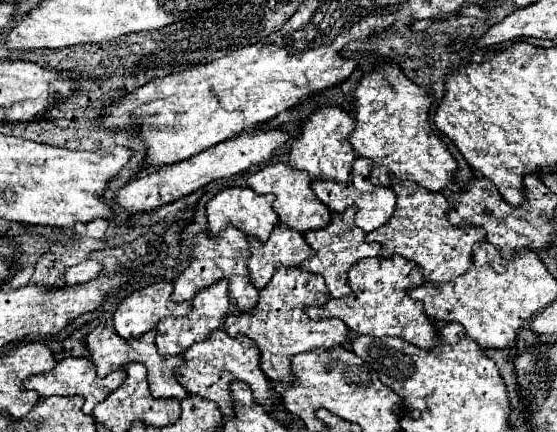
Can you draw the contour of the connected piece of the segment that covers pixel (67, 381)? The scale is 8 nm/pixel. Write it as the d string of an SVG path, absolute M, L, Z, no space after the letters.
M67 357L63 361L59 361L55 365L55 369L51 373L45 373L45 375L35 375L35 377L29 377L25 381L25 387L31 391L37 391L41 397L51 397L51 395L63 395L63 397L73 397L73 395L83 395L85 397L85 405L83 405L83 411L87 415L93 413L93 407L97 403L101 403L107 395L111 395L125 379L125 369L119 369L119 371L113 371L109 373L105 379L97 377L95 373L95 365L91 359L85 359L85 357Z

